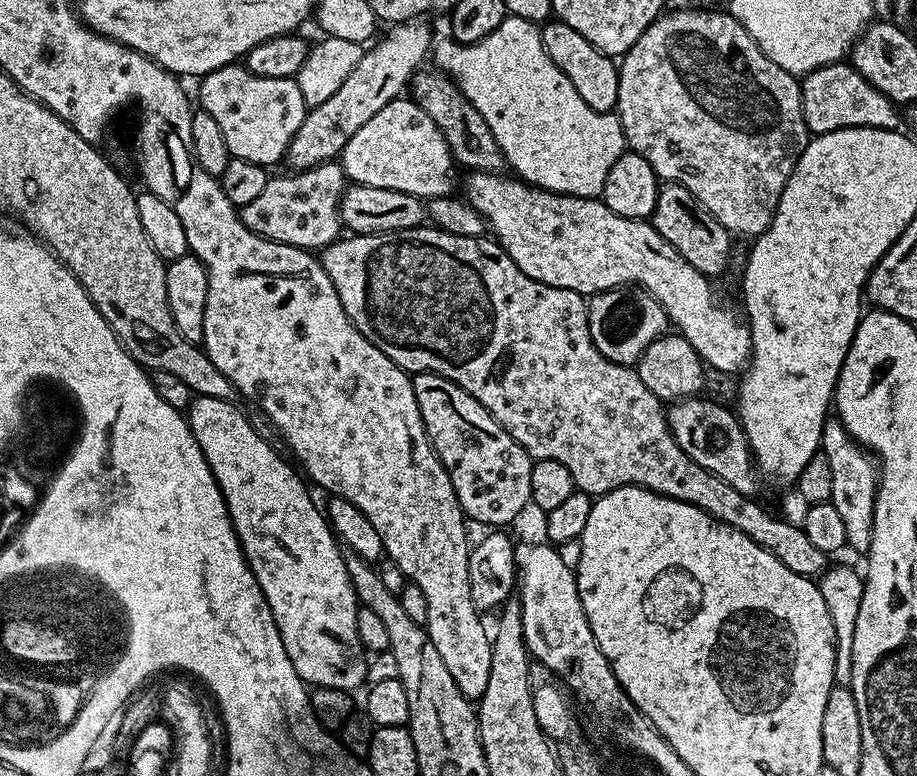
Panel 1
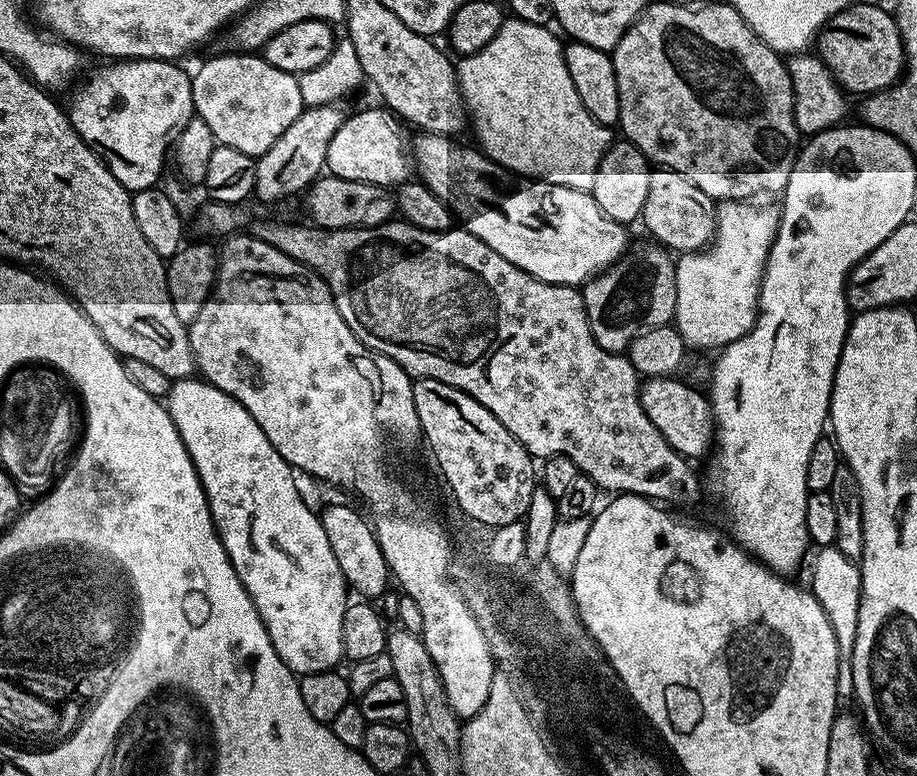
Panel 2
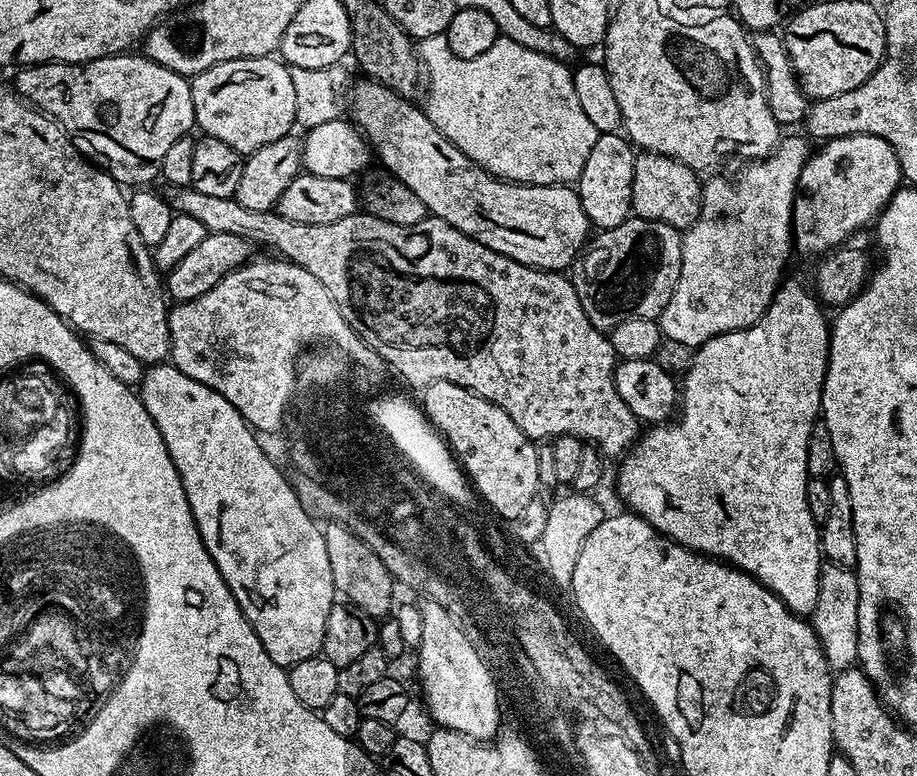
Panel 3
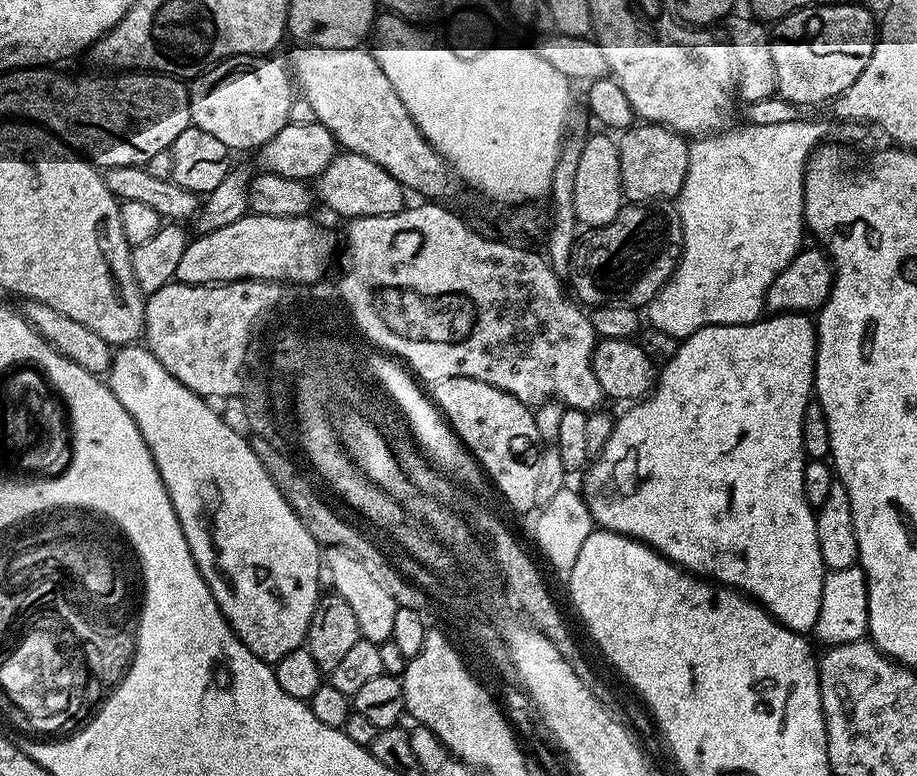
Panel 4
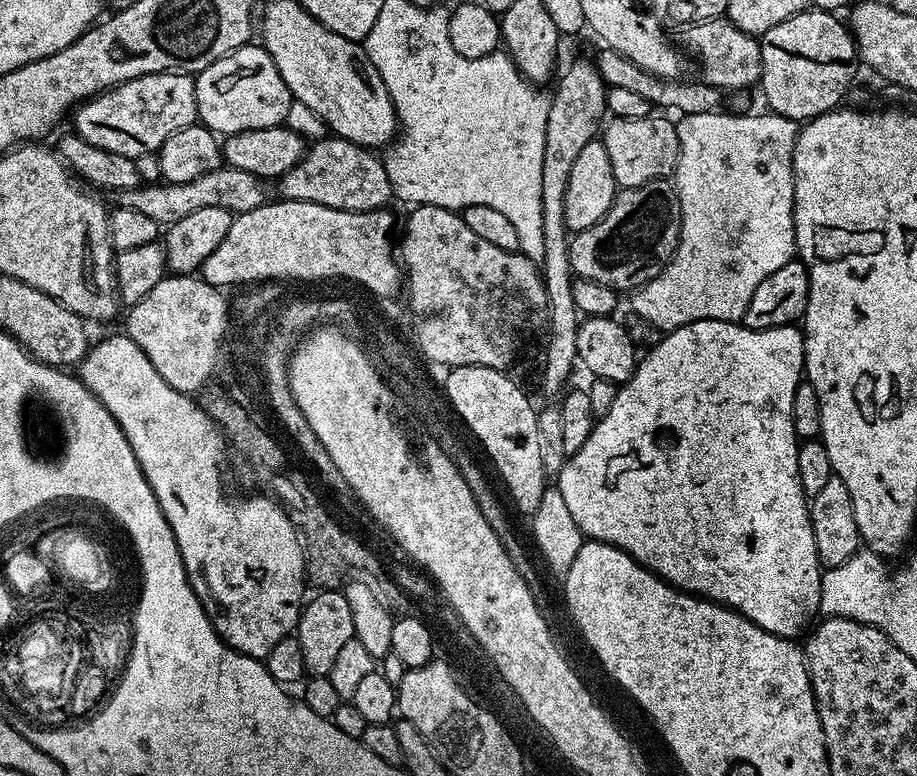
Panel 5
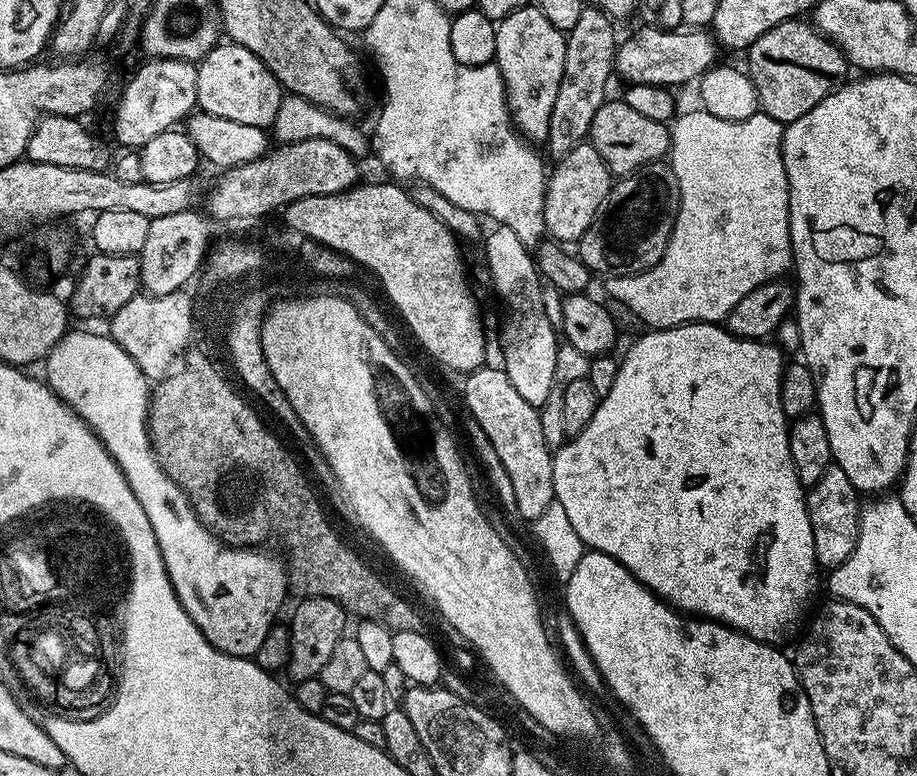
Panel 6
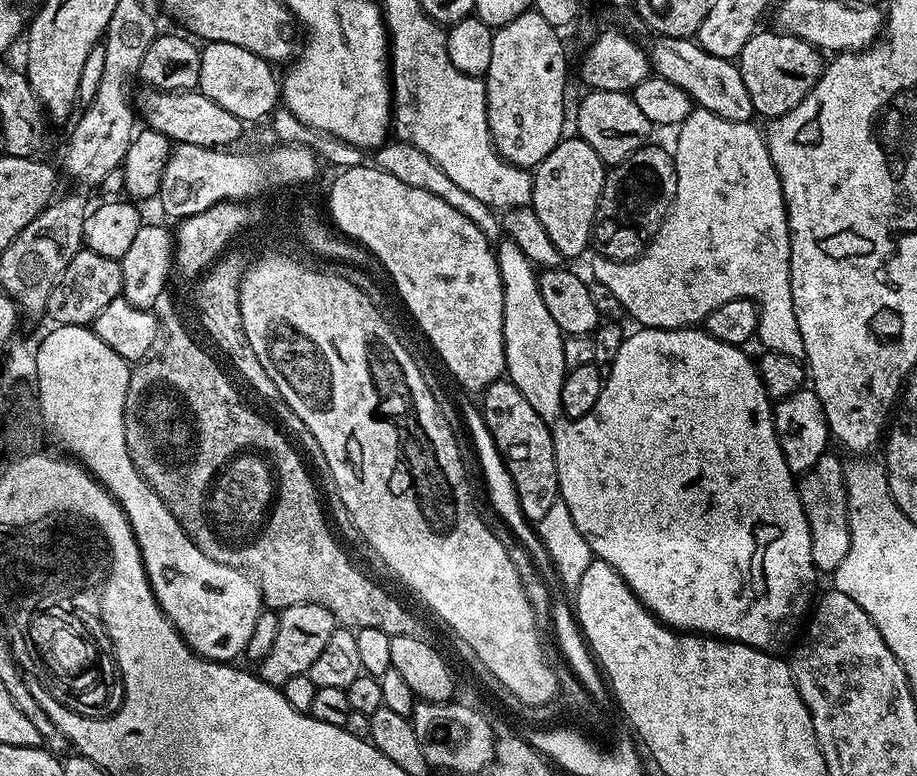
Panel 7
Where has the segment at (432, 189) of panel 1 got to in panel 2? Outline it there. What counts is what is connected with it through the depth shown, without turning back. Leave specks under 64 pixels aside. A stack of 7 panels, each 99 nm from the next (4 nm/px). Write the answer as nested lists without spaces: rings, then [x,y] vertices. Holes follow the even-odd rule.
[[[383,106],[364,108],[353,116],[351,113],[342,126],[338,126],[334,138],[330,138],[330,146],[326,150],[327,171],[333,176],[350,178],[354,182],[370,182],[385,186],[399,186],[405,183],[413,171],[414,164],[410,159],[410,140],[409,137],[404,137],[404,131],[406,128],[400,117]]]

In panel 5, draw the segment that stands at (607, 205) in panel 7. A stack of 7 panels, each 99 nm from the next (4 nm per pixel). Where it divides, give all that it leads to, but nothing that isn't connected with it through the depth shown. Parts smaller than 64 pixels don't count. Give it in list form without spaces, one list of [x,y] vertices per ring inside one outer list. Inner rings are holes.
[[[671,179],[651,180],[642,186],[617,191],[610,210],[594,226],[575,233],[568,241],[569,262],[579,279],[589,280],[607,288],[635,290],[649,284],[672,261],[680,241],[680,199]]]

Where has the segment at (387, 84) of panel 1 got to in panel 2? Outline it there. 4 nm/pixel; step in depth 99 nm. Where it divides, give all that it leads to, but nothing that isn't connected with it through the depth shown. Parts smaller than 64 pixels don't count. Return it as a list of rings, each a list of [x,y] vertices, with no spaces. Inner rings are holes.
[[[326,104],[317,108],[305,107],[298,118],[266,150],[266,154],[255,157],[256,161],[256,190],[255,199],[265,200],[272,204],[275,200],[284,200],[287,196],[299,197],[315,180],[319,180],[326,168],[326,150],[330,146],[330,138],[342,126],[346,112],[336,104]]]

